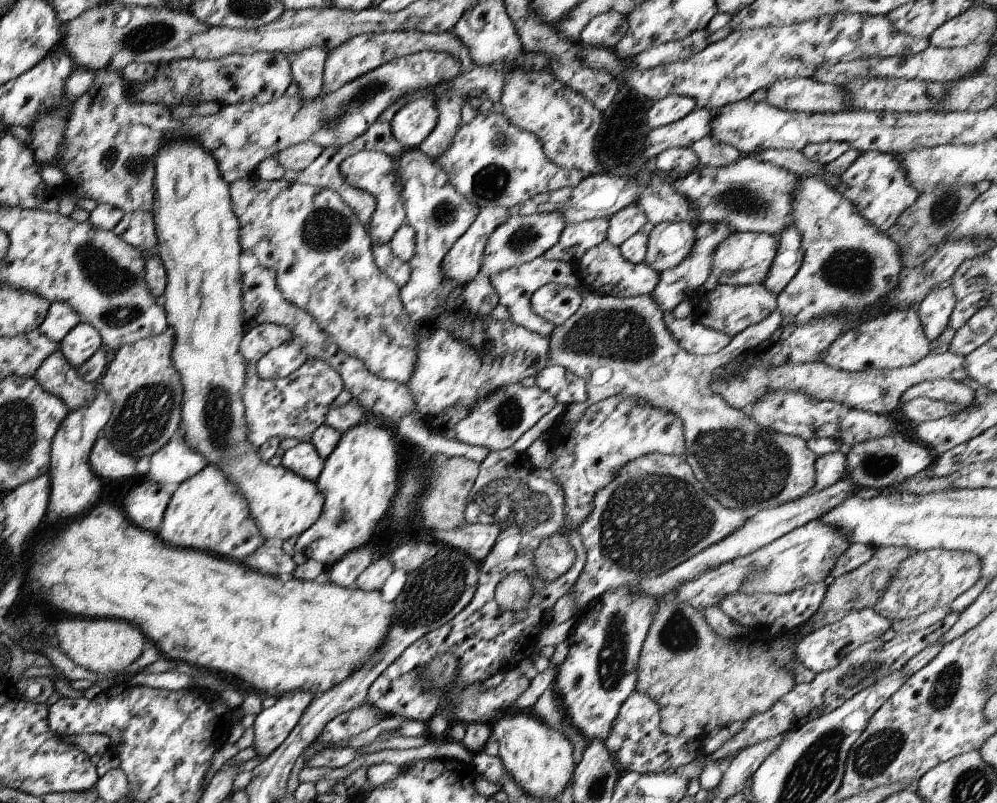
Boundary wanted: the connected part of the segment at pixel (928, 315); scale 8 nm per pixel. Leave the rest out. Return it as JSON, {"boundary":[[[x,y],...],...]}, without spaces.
{"boundary":[[[948,282],[933,289],[918,304],[918,314],[930,342],[936,340],[949,326],[949,318],[956,302],[953,287]]]}

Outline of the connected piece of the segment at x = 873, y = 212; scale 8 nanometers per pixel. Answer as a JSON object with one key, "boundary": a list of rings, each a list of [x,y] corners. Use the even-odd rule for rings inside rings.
{"boundary":[[[878,151],[861,153],[854,164],[841,174],[841,182],[834,190],[850,200],[857,212],[869,223],[884,232],[897,222],[898,217],[914,204],[919,195],[909,183],[898,156]]]}

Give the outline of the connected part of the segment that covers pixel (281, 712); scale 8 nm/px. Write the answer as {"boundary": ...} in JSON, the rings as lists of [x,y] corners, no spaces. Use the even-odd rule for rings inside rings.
{"boundary":[[[296,690],[283,694],[274,706],[262,709],[253,724],[254,740],[251,746],[256,750],[255,757],[265,759],[288,738],[313,698],[310,693]]]}

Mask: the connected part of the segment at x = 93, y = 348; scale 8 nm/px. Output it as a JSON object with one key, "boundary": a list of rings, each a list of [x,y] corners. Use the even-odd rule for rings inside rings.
{"boundary":[[[78,323],[59,342],[59,350],[66,360],[78,370],[101,346],[103,340],[97,328],[88,323]]]}

